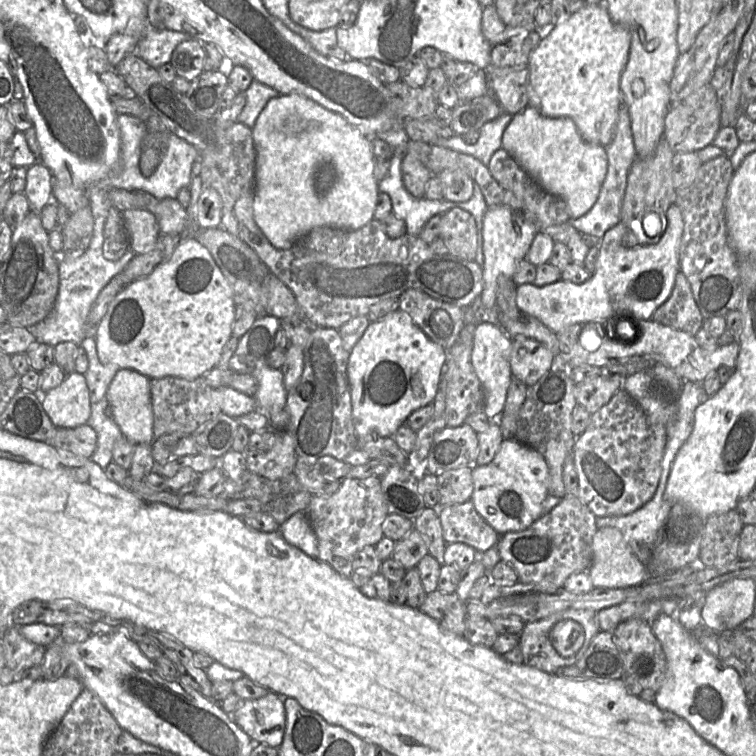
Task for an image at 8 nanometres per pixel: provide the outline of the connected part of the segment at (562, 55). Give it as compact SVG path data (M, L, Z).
M602 1L599 5L589 5L571 13L541 40L530 54L528 105L547 117L571 118L585 141L607 146L615 134L621 103L620 77L628 62L630 43L629 30L611 20Z

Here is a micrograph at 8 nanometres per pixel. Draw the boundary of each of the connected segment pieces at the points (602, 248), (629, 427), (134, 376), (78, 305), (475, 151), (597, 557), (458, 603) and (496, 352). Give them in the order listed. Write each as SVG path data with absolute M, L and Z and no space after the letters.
M673 203L672 205L669 206L669 208L667 209L665 215L666 215L666 218L667 218L667 226L666 226L664 232L663 232L660 236L658 236L658 241L657 241L656 243L651 243L651 244L646 244L646 245L638 245L638 244L637 244L637 245L634 246L634 247L633 247L633 246L627 247L627 241L628 241L628 238L629 238L629 230L628 230L627 226L626 226L623 222L619 221L615 226L613 226L613 227L611 227L610 229L608 229L608 230L605 232L605 234L603 235L603 237L600 239L600 242L599 242L599 246L598 246L598 248L599 248L599 254L598 254L598 259L597 259L597 262L596 262L596 269L595 269L595 272L594 272L593 274L591 274L591 275L589 276L589 278L588 278L585 282L583 282L583 283L581 283L581 284L575 284L575 283L572 283L572 282L570 282L570 281L564 281L564 280L561 280L561 279L560 279L560 280L558 280L558 281L556 281L556 282L554 282L554 283L546 284L546 285L542 286L542 287L535 286L533 283L532 283L532 284L521 284L521 285L517 285L517 286L516 286L516 299L515 299L515 301L516 301L516 305L517 305L518 309L519 309L519 311L522 312L522 313L524 313L524 314L527 314L527 315L530 315L530 316L533 316L533 317L537 318L537 319L540 320L545 326L547 326L551 331L553 331L555 334L561 332L562 330L564 330L565 328L567 328L568 326L573 325L573 324L582 324L582 325L583 325L583 324L586 324L586 323L589 323L589 322L604 323L604 322L606 322L606 321L608 321L608 320L610 320L610 319L615 319L615 320L618 320L618 319L625 319L625 321L621 323L621 327L620 327L620 328L621 328L621 329L628 330L631 326L636 326L636 328L637 328L637 335L638 335L638 333L640 333L640 330L639 330L638 327L637 327L637 324L638 324L638 323L637 323L637 320L649 320L649 319L652 318L652 315L653 315L654 311L655 311L661 304L663 304L663 303L669 298L669 296L671 295L671 292L672 292L672 290L673 290L674 283L675 283L675 277L676 277L677 273L678 273L679 270L680 270L679 252L680 252L681 239L682 239L682 234L683 234L683 229L684 229L684 222L683 222L682 213L681 213L680 208L679 208L675 203Z
M620 389L611 400L604 405L601 409L591 415L589 425L584 433L576 437L573 448L573 457L575 461L576 471L578 473L578 498L597 516L624 516L633 513L637 509L641 508L644 504L652 499L659 484L661 476L661 464L665 452L667 442L667 429L663 425L654 426L652 429L648 423L647 417L644 411L638 406L638 404L629 396L629 394Z
M120 369L111 381L106 397L109 414L119 427L122 436L134 445L150 445L154 440L150 379L137 371Z
M88 187L86 189L89 206L94 218L94 230L90 245L86 252L76 259L59 257L59 291L54 307L43 321L28 327L37 343L44 343L54 347L61 342L70 341L80 346L81 342L88 336L87 318L99 293L136 256L131 249L128 249L117 261L109 261L103 257L102 250L107 224L106 211L113 207L106 193L109 189L113 188Z
M502 113L496 119L486 122L479 130L479 138L475 144L466 144L460 135L454 135L448 139L438 138L435 145L471 155L488 166L492 155L501 148L503 132L512 116Z
M610 526L598 528L593 537L592 547L593 560L587 572L594 588L622 589L640 586L649 581L646 565L632 553L617 528Z
M435 590L426 595L419 610L435 620L443 629L464 636L467 618L466 602L461 601L456 593L444 594Z
M488 322L476 323L471 363L484 391L483 412L491 420L497 420L502 414L508 389L512 382L510 367L511 349L511 338L508 337L500 326L496 326Z

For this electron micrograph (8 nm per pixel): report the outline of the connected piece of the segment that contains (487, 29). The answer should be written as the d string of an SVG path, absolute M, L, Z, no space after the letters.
M494 4L483 9L481 30L485 38L492 46L505 45L513 38L525 38L529 33L536 31L534 21L525 25L511 27L503 23L497 14Z

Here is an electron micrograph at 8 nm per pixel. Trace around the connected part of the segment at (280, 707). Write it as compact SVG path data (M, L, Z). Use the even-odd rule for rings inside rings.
M269 691L265 696L245 700L232 714L236 724L255 742L279 748L286 730L284 699Z

